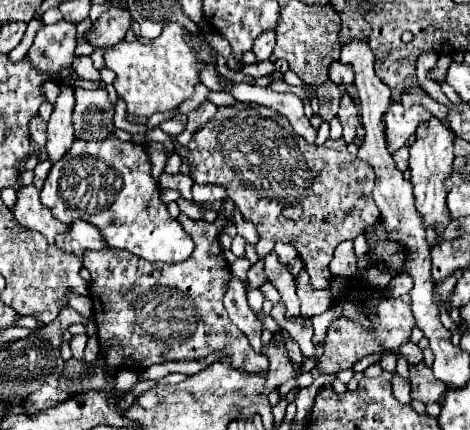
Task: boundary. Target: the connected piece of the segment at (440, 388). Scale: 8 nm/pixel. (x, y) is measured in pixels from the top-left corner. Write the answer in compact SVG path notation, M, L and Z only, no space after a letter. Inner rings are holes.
M425 363L409 365L409 381L411 381L411 397L425 405L439 403L449 389L443 381L435 379L431 367L427 367Z

